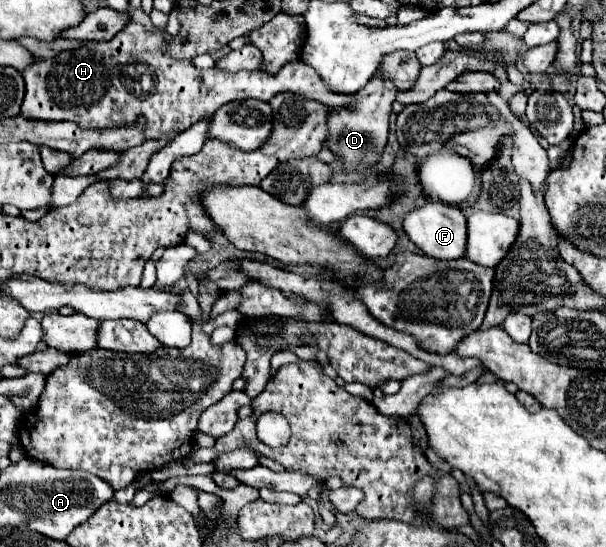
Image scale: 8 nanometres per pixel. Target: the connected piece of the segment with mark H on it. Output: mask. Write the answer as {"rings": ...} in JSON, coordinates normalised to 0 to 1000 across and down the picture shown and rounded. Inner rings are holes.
{"rings":[[[213,40],[200,59],[193,59],[190,69],[177,77],[140,77],[140,84],[101,95],[87,106],[64,106],[51,121],[38,128],[38,143],[45,154],[41,183],[35,190],[35,212],[54,216],[54,219],[117,219],[127,223],[134,234],[144,238],[167,238],[167,234],[200,234],[200,230],[229,230],[239,245],[239,252],[266,252],[272,241],[292,234],[309,238],[338,212],[348,212],[361,194],[384,186],[384,183],[431,183],[444,186],[454,172],[464,168],[483,168],[490,176],[526,183],[536,194],[573,194],[583,176],[559,179],[559,172],[546,172],[530,150],[526,139],[513,128],[513,121],[500,113],[477,113],[470,117],[457,135],[441,132],[375,132],[365,124],[342,124],[328,128],[318,110],[292,110],[272,95],[272,84],[279,73],[259,59],[243,55],[239,48],[226,40]],[[229,216],[239,216],[239,227],[229,227]]]}

